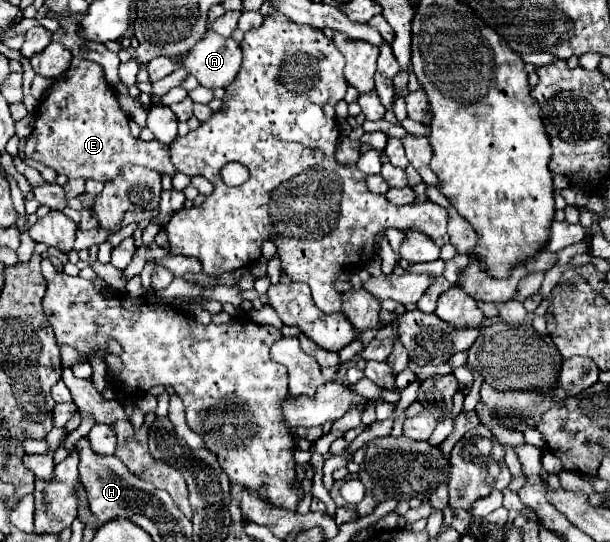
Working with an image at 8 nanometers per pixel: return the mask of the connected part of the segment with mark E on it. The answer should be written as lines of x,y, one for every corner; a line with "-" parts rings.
80,58
72,60
66,76
60,80
54,80
48,94
42,98
38,112
36,112
36,126
24,146
24,154
28,158
52,168
56,174
64,174
68,178
84,178
84,180
92,178
92,180
100,180
100,182
108,182
110,178
114,178
124,164
146,166
160,174
166,172
170,176
176,172
176,168
170,162
168,146
164,146
160,142
142,142
142,140
132,138
132,134
128,130
128,116
118,104
116,90
106,82
102,66
96,62
90,62
90,60
80,60

